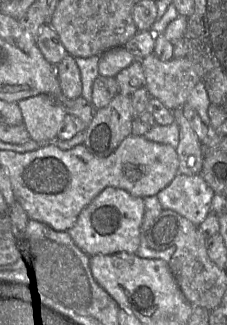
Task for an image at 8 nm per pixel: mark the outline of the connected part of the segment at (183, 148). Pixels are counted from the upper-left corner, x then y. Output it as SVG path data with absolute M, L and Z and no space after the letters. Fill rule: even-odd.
M181 108L171 110L179 128L179 143L176 148L178 173L192 176L201 173L204 159L204 145L198 139Z

